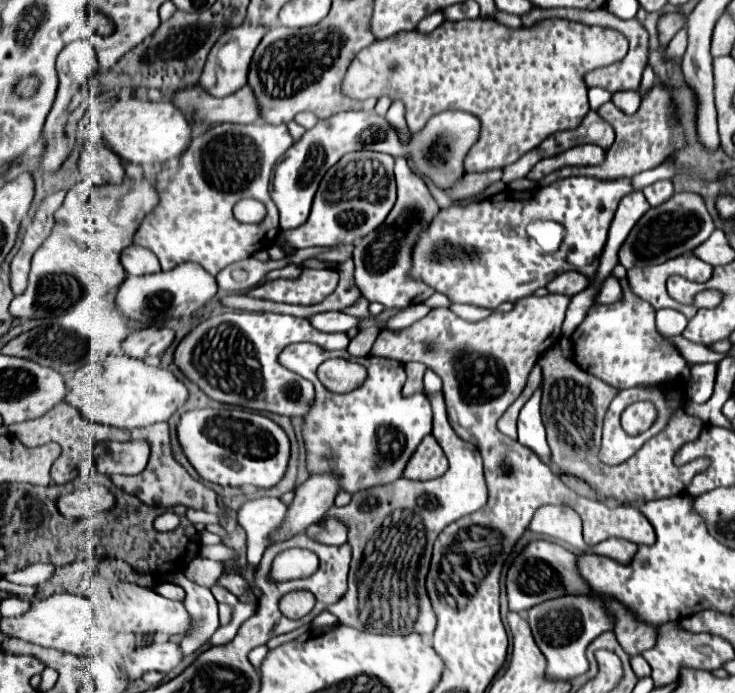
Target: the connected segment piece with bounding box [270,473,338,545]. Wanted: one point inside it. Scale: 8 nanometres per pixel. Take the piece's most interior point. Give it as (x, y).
(315, 496)

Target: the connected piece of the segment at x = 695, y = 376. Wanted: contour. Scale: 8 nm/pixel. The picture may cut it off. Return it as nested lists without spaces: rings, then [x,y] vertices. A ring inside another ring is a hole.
[[[700,363],[692,367],[692,379],[686,389],[690,401],[706,403],[712,397],[716,371],[718,371],[718,363]]]

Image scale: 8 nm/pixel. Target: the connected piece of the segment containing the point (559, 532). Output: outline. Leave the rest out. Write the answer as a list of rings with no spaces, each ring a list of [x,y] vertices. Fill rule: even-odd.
[[[564,505],[540,507],[530,521],[530,529],[534,533],[560,539],[578,551],[586,549],[586,543],[582,539],[582,521],[580,515],[572,511],[572,507],[564,507]]]

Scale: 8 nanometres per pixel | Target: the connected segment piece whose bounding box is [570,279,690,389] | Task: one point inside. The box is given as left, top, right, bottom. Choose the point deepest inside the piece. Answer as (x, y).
(619, 344)

